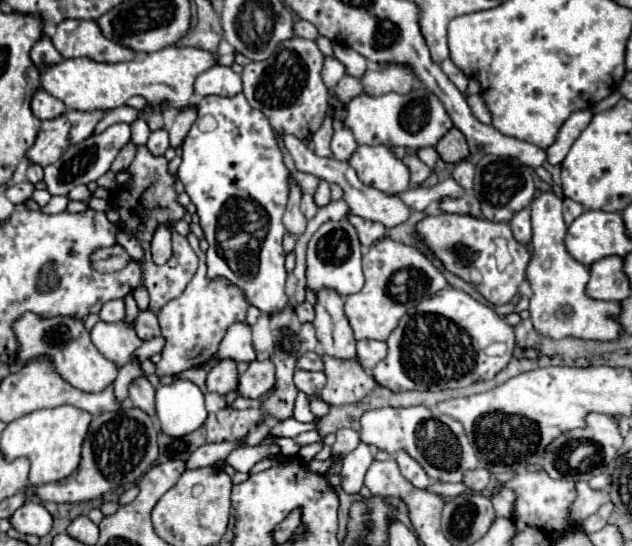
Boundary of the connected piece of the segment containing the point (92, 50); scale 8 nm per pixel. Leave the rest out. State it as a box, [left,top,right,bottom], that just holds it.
[51,19,137,61]

